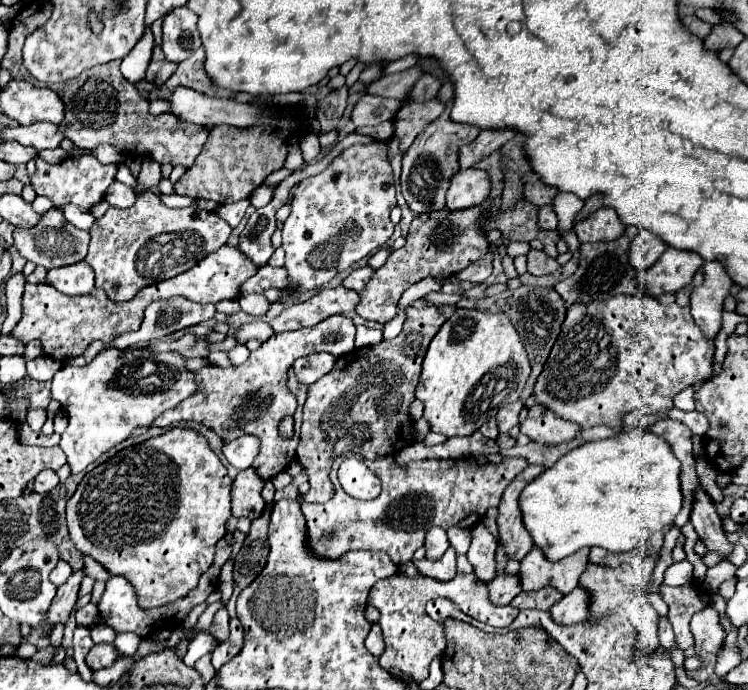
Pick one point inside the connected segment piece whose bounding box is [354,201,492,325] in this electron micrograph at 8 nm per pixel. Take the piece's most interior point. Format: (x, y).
(441, 243)

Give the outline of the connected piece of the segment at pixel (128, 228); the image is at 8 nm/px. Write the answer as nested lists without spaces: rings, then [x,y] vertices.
[[[146,191],[130,209],[110,207],[102,219],[94,221],[86,263],[96,273],[96,287],[104,289],[112,301],[124,303],[142,287],[172,279],[194,267],[220,249],[228,241],[230,231],[232,227],[210,211],[196,207],[168,209],[152,191]]]

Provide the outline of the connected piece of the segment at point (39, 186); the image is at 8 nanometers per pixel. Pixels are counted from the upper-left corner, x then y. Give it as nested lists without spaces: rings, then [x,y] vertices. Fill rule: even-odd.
[[[82,155],[82,157],[68,157],[66,161],[58,165],[48,165],[40,157],[36,157],[36,173],[30,175],[30,185],[36,191],[36,195],[48,197],[56,207],[74,203],[84,211],[90,211],[98,201],[104,199],[104,193],[108,185],[114,181],[118,165],[102,165],[96,157],[92,155]]]

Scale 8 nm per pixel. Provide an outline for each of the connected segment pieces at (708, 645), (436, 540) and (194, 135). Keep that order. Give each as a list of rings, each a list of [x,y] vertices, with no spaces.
[[[708,605],[708,609],[702,609],[696,613],[690,621],[690,631],[694,635],[694,647],[718,653],[724,643],[724,629],[720,625],[720,613]]]
[[[436,527],[428,531],[428,537],[424,539],[424,549],[426,549],[428,559],[440,559],[448,547],[450,545],[448,545],[448,537],[444,529]]]
[[[110,61],[106,65],[98,65],[86,69],[72,81],[64,81],[60,85],[48,85],[62,101],[64,101],[64,121],[62,127],[70,127],[74,123],[86,125],[92,131],[100,131],[100,127],[112,129],[112,141],[102,141],[114,147],[124,149],[132,157],[152,157],[158,163],[172,163],[172,165],[194,165],[196,157],[200,155],[206,139],[208,129],[200,125],[192,125],[188,121],[180,121],[172,114],[158,116],[148,113],[148,99],[140,97],[138,89],[130,85],[120,73],[120,61]]]

